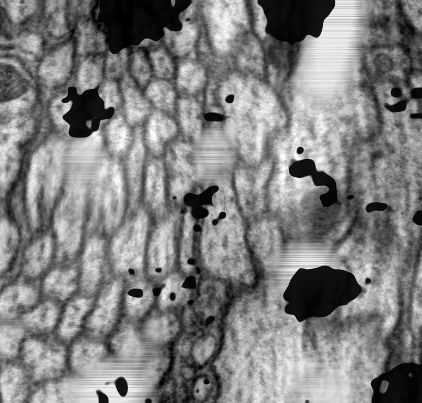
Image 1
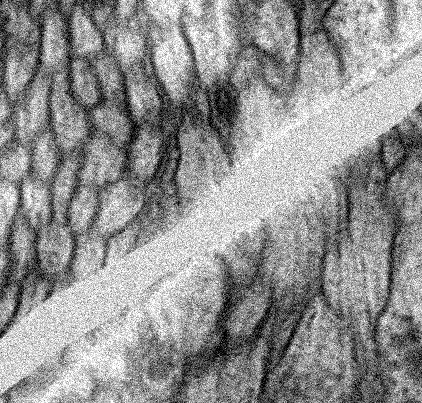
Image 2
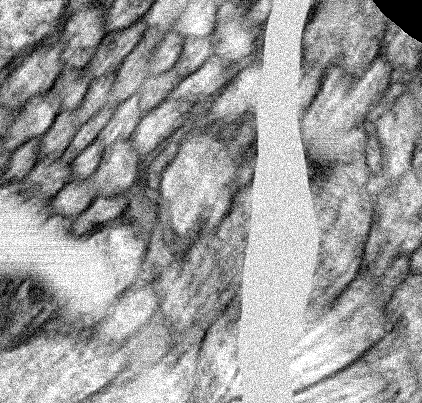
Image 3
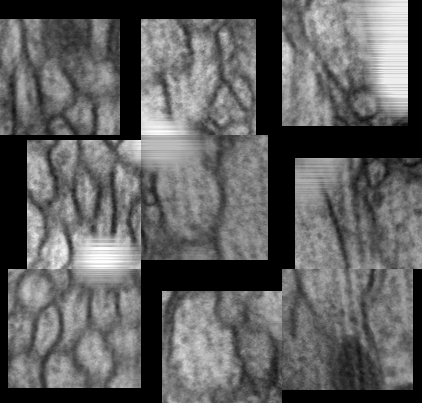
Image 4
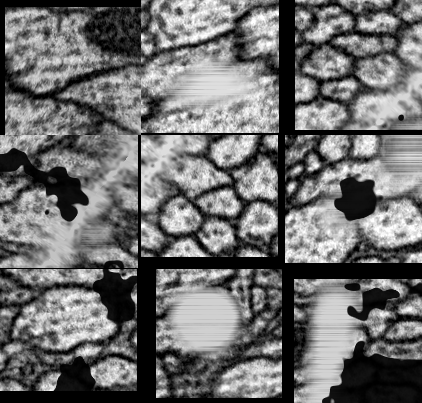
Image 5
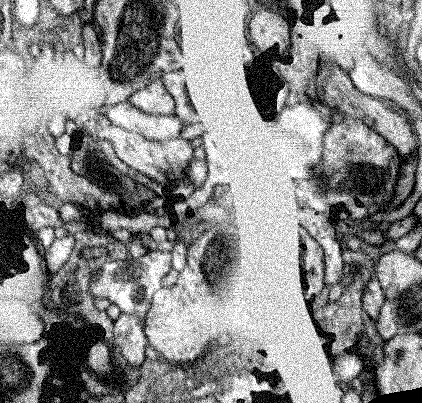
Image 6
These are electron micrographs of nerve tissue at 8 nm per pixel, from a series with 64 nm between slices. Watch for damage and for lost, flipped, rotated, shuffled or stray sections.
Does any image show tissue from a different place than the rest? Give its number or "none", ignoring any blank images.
6

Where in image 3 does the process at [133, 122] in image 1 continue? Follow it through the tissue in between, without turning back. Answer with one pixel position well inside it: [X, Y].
[130, 77]

